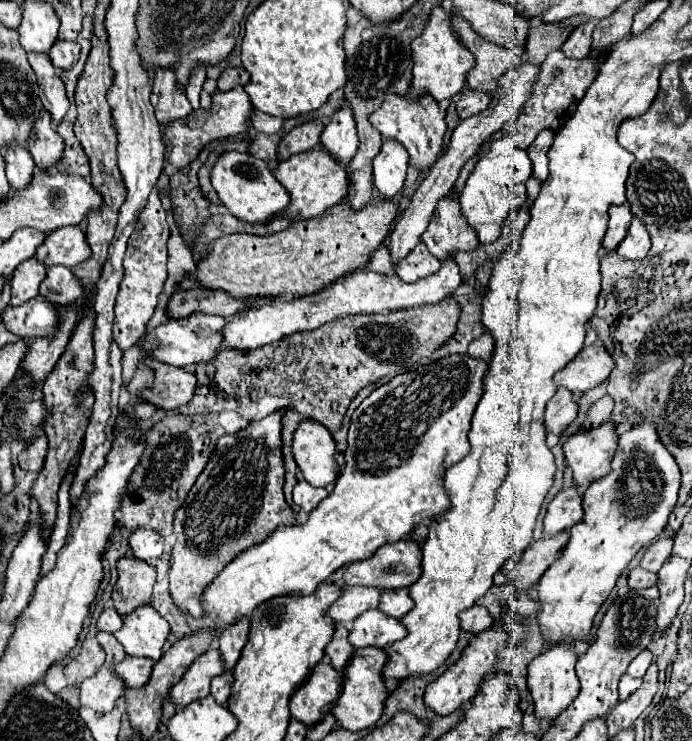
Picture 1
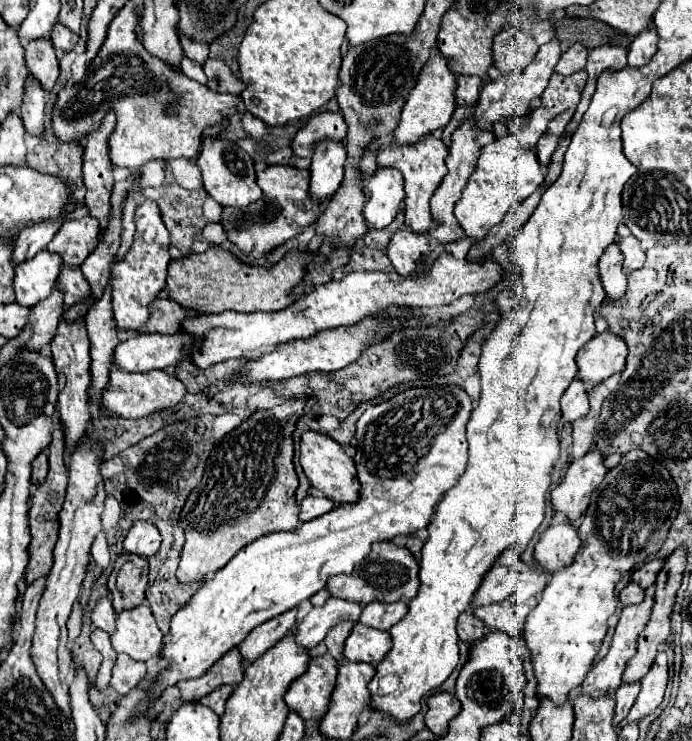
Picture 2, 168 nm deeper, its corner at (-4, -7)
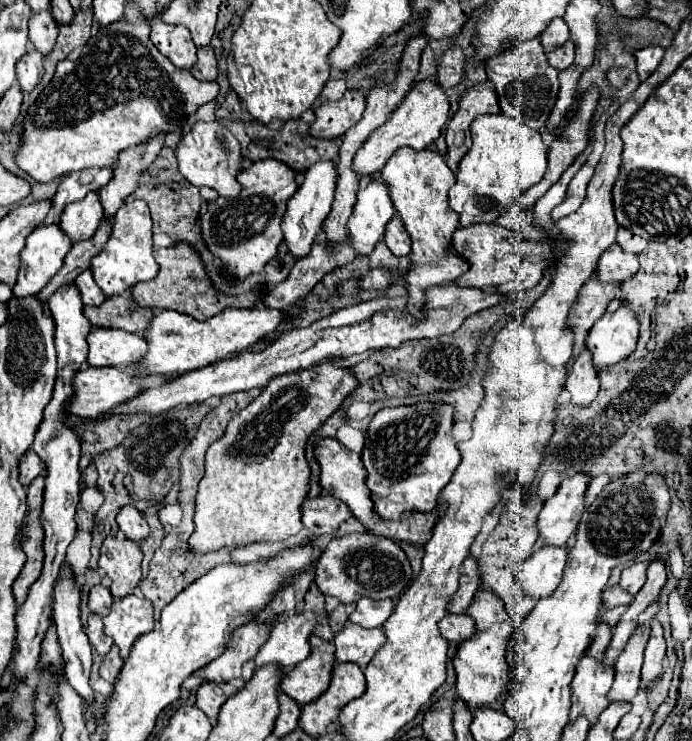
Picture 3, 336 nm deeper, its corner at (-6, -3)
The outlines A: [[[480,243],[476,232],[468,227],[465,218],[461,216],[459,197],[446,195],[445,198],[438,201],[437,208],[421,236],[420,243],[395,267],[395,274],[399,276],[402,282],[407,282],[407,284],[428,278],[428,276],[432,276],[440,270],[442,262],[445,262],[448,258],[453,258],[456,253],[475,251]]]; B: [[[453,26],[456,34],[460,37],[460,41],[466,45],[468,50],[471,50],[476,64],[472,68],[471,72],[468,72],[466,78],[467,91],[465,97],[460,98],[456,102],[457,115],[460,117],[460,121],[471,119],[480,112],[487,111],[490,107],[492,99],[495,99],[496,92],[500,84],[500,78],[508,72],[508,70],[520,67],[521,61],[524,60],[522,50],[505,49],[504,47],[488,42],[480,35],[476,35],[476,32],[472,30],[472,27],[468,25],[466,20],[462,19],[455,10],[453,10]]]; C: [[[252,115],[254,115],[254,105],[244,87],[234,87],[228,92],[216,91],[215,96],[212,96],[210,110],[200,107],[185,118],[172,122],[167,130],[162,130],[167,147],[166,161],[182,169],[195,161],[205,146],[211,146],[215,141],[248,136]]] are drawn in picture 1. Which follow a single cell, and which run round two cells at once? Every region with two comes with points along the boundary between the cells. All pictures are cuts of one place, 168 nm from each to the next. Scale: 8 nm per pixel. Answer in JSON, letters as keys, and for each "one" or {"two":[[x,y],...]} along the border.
{"A":{"two":[[421,240],[430,252],[441,263]]},"B":{"two":[[468,89],[483,91],[491,99]]},"C":"one"}

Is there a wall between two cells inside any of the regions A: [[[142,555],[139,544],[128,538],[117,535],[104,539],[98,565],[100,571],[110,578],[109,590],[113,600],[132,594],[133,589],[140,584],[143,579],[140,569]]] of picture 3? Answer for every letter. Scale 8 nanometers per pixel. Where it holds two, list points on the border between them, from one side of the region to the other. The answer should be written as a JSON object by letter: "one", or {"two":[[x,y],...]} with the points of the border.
{"A":"one"}

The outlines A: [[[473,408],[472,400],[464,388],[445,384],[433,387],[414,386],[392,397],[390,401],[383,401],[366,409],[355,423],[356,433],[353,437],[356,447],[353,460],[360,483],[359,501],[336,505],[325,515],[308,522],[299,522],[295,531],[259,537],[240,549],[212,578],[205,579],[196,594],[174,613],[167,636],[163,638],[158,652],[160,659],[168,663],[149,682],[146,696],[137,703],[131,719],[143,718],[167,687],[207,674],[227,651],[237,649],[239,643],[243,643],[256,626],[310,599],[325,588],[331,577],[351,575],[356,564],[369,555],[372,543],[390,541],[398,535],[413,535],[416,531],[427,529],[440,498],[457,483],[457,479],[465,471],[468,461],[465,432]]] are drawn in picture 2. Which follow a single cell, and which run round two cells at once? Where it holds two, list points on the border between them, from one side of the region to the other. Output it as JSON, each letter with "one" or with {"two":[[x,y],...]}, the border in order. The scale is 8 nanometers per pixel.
{"A":"one"}

